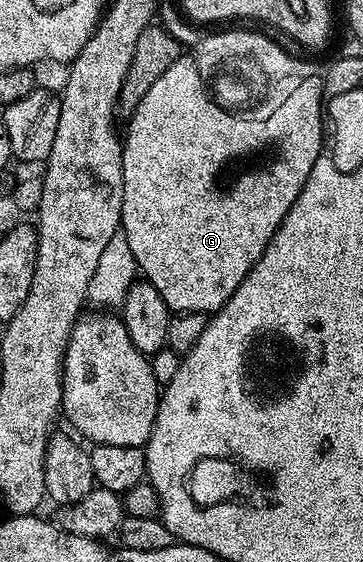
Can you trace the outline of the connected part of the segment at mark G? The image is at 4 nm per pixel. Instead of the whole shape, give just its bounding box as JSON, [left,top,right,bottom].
[121,54,325,314]

